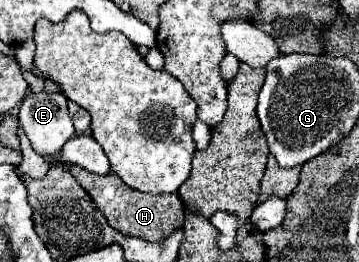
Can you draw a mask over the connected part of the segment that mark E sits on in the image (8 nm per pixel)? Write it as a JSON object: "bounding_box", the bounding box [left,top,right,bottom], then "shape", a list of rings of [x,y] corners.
{"bounding_box":[18,91,74,157],"shape":[[[46,91],[28,93],[20,105],[18,117],[20,117],[20,123],[32,143],[32,149],[42,157],[56,155],[62,149],[62,145],[70,137],[74,137],[74,125],[68,115],[68,99],[62,93],[46,93]]]}

